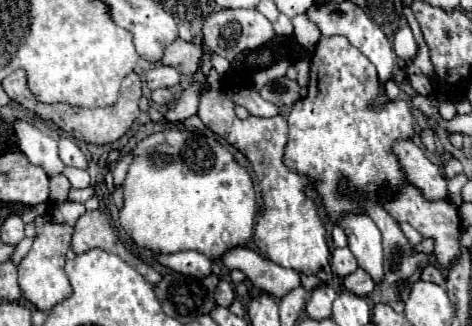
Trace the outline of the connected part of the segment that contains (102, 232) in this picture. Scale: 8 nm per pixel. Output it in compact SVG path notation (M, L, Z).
M94 210L94 212L86 212L78 218L76 226L74 226L74 236L72 236L72 250L74 254L82 254L82 252L88 252L92 248L102 248L110 254L116 254L120 256L126 264L130 264L132 268L136 268L150 284L158 284L160 282L160 274L144 264L142 260L138 260L132 252L128 252L124 248L124 244L116 238L116 234L112 232L108 220L106 220L106 214L102 210Z

